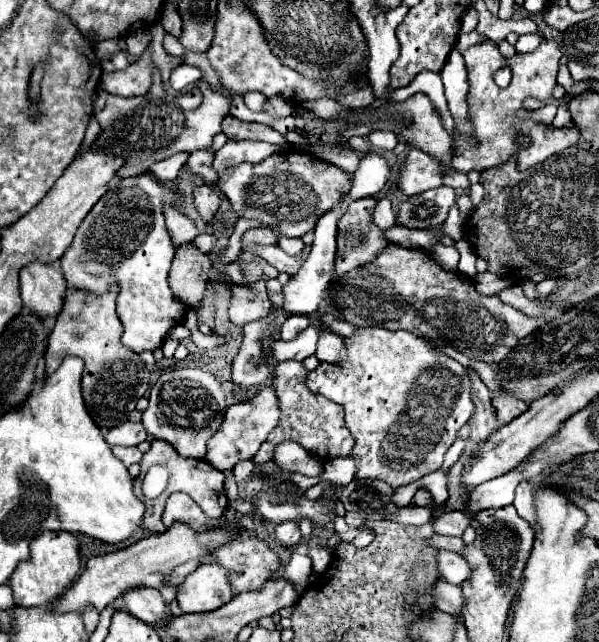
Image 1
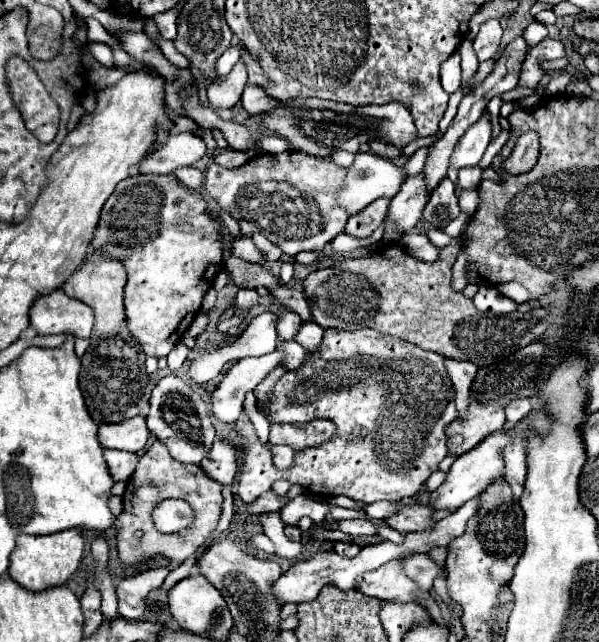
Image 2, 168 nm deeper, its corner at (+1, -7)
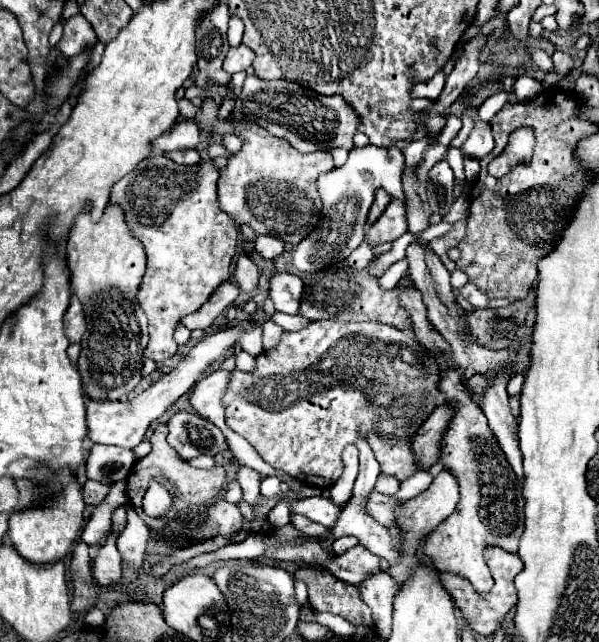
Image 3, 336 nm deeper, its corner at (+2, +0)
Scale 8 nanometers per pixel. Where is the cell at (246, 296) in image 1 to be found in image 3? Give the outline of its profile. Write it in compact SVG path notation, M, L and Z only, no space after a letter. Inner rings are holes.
M245 253L245 255L237 257L237 267L235 267L235 273L233 273L233 281L245 293L255 291L255 287L259 283L259 267L251 259L251 255Z

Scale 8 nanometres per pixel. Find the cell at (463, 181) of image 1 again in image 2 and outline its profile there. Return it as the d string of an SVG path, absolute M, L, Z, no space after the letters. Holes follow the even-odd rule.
M294 98L288 100L286 104L288 108L276 108L266 112L262 124L268 130L274 130L280 136L284 136L294 150L312 156L326 156L336 150L346 150L356 154L360 144L372 140L388 142L402 148L418 138L414 118L410 116L410 108L398 102L390 102L382 106L350 106L350 104L336 104L332 100L320 100L320 98Z

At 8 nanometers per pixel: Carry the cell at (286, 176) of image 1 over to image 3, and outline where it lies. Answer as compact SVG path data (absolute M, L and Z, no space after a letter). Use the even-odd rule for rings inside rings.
M231 119L231 125L235 125L243 147L237 155L229 157L227 165L219 171L221 209L237 221L237 225L249 225L257 235L273 235L285 243L297 245L321 221L323 203L315 181L319 173L333 169L331 153L299 153L285 139L273 137L251 121Z

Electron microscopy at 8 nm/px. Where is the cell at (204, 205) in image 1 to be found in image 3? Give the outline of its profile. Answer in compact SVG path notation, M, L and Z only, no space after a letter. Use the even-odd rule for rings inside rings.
M185 149L185 153L165 153L169 159L181 165L197 165L199 163L199 151L195 149Z

